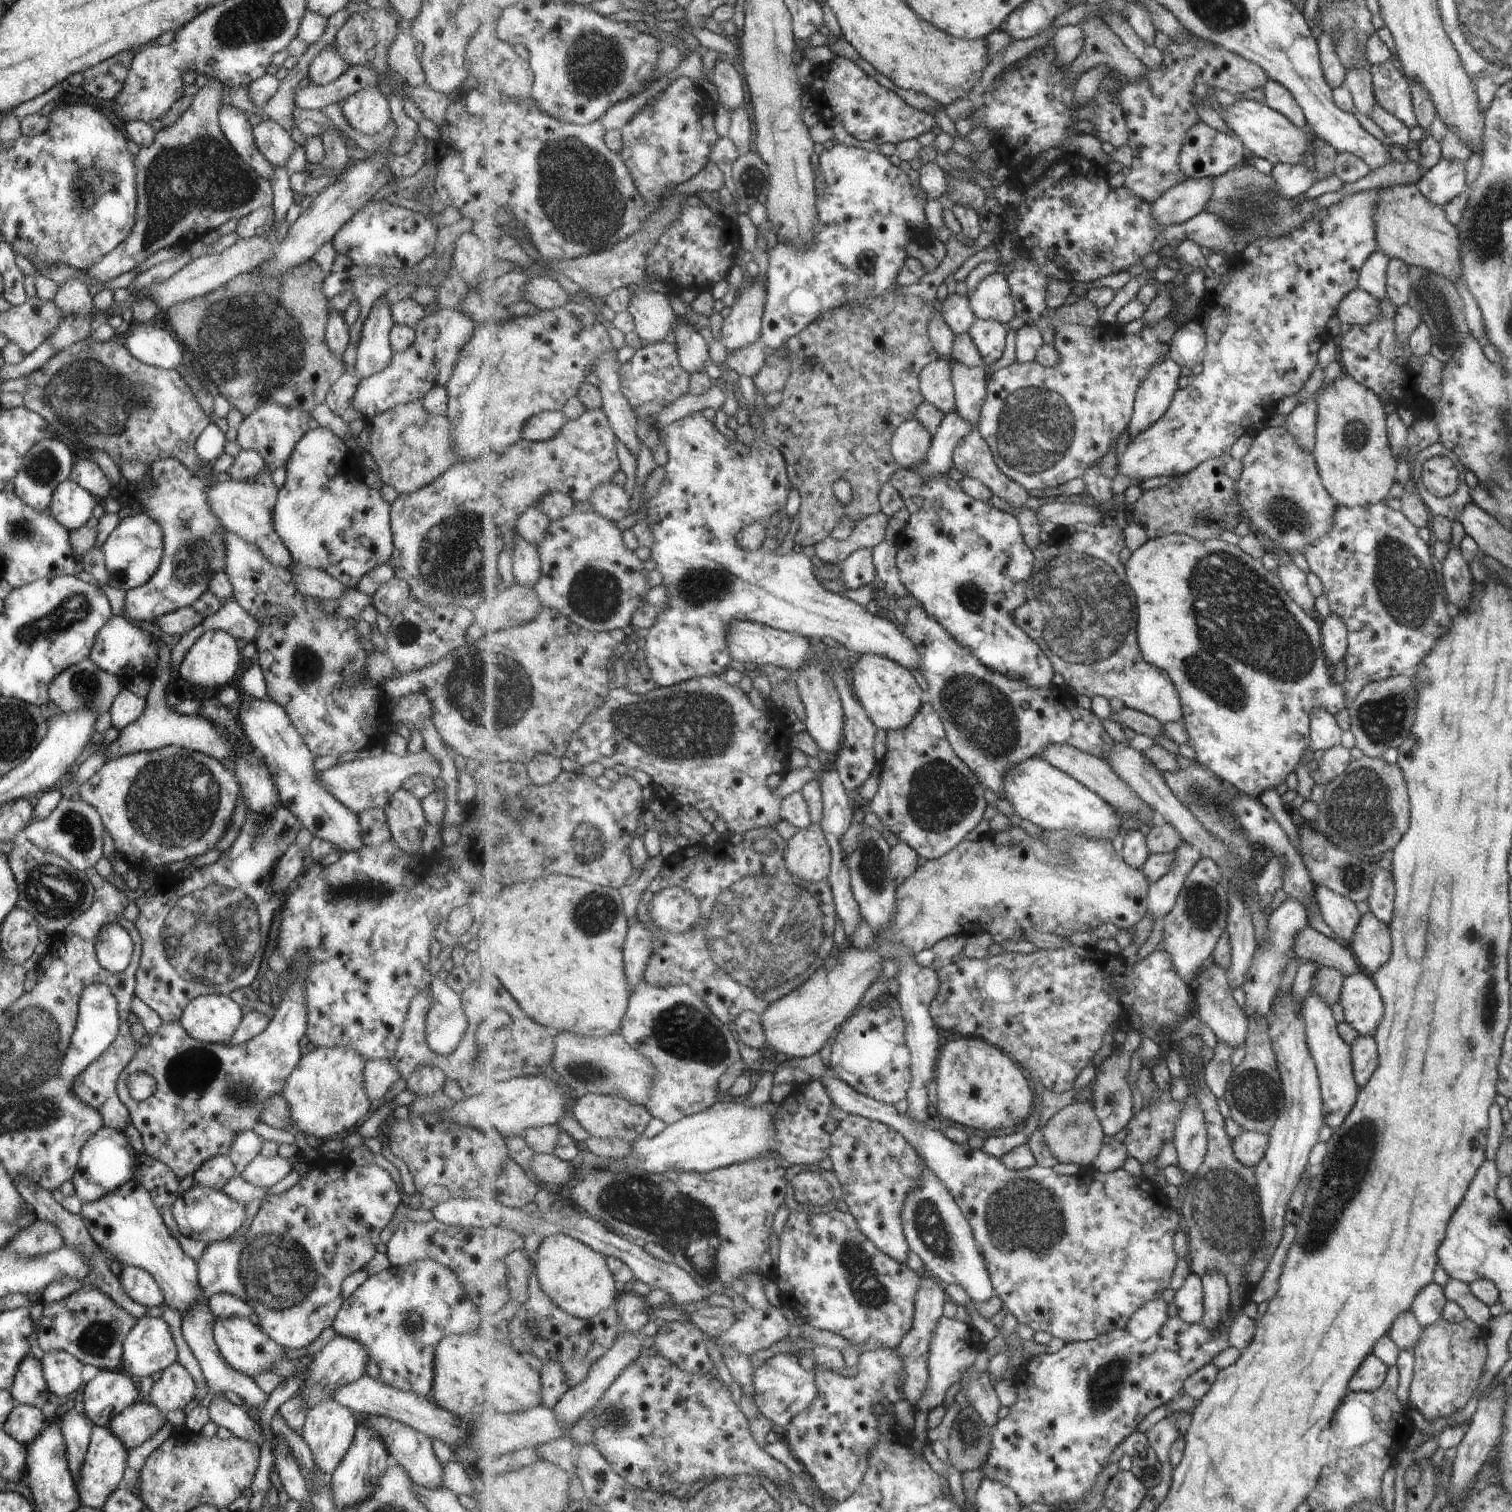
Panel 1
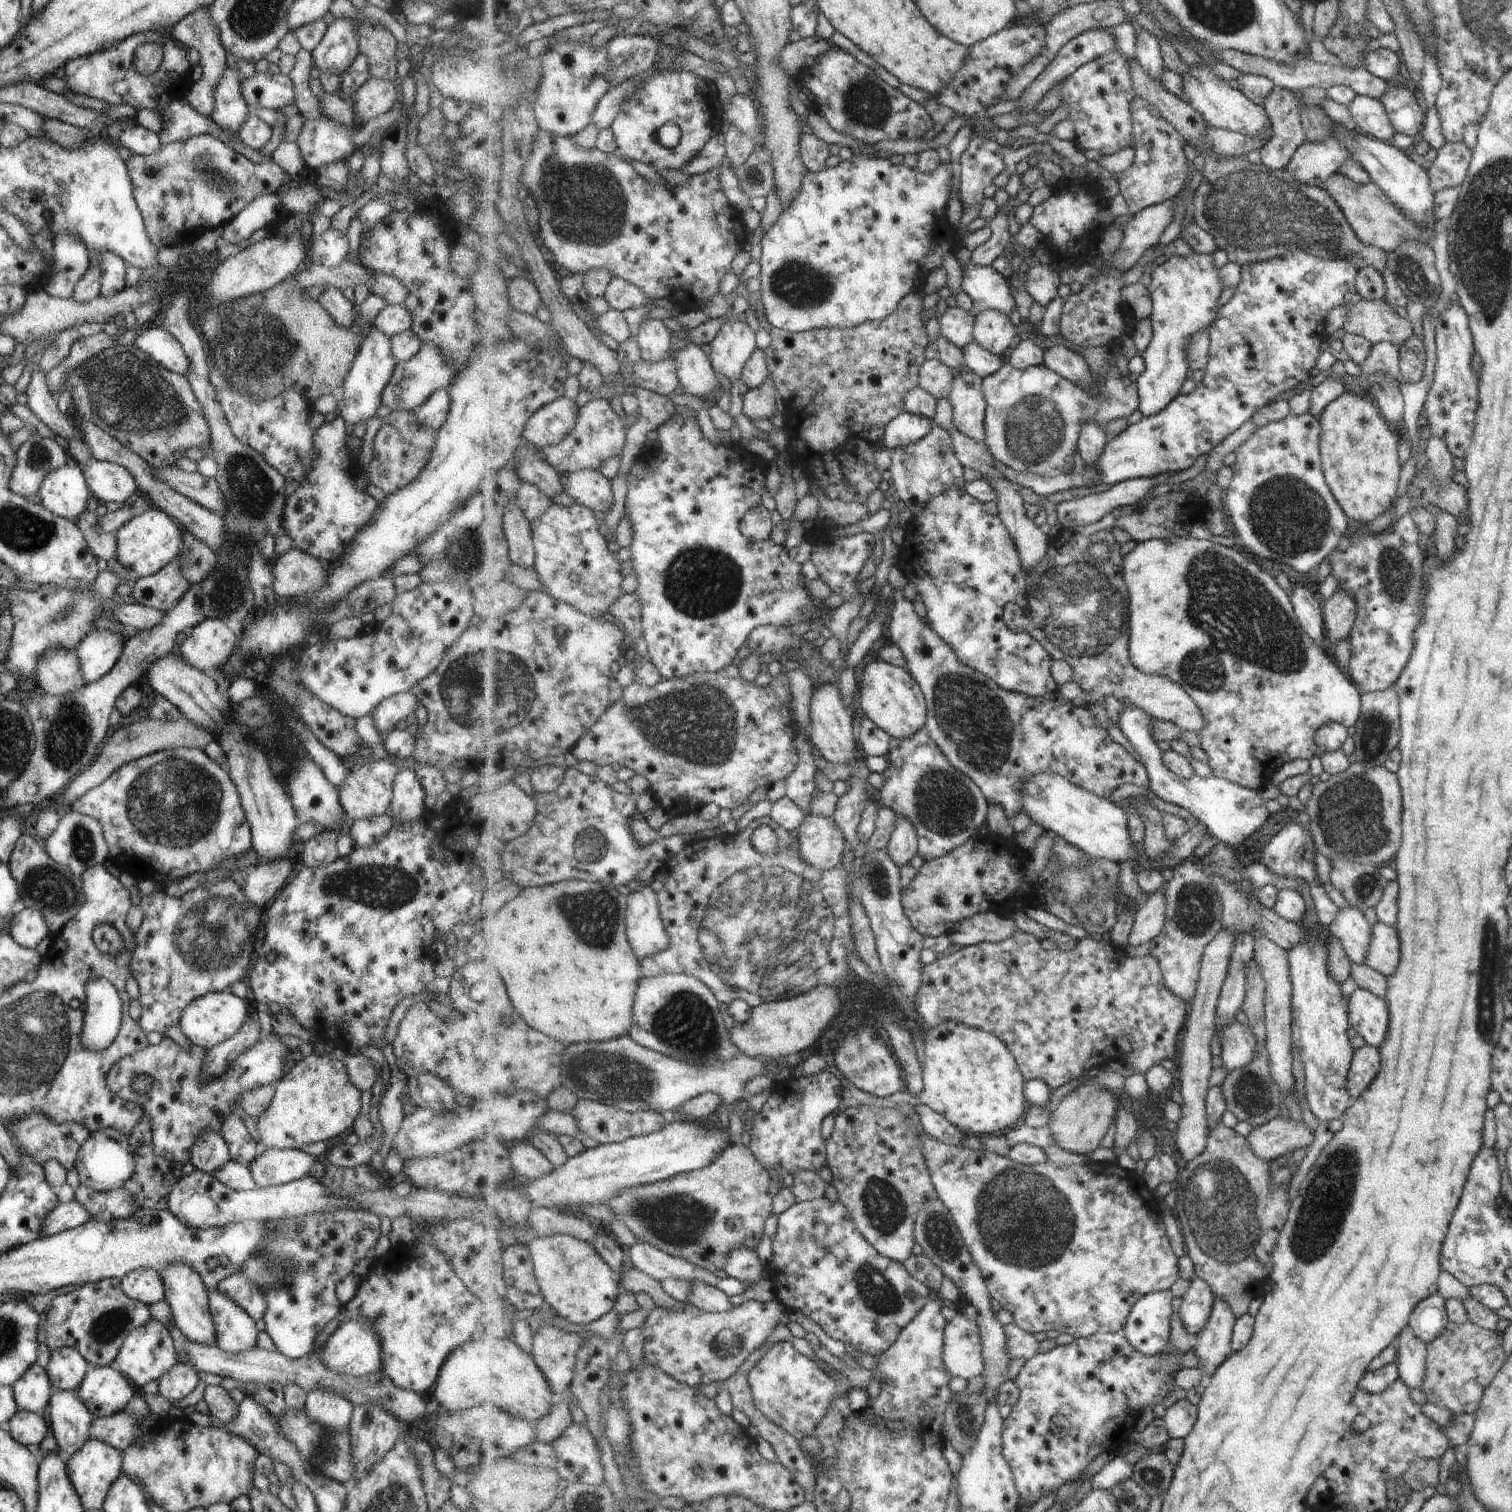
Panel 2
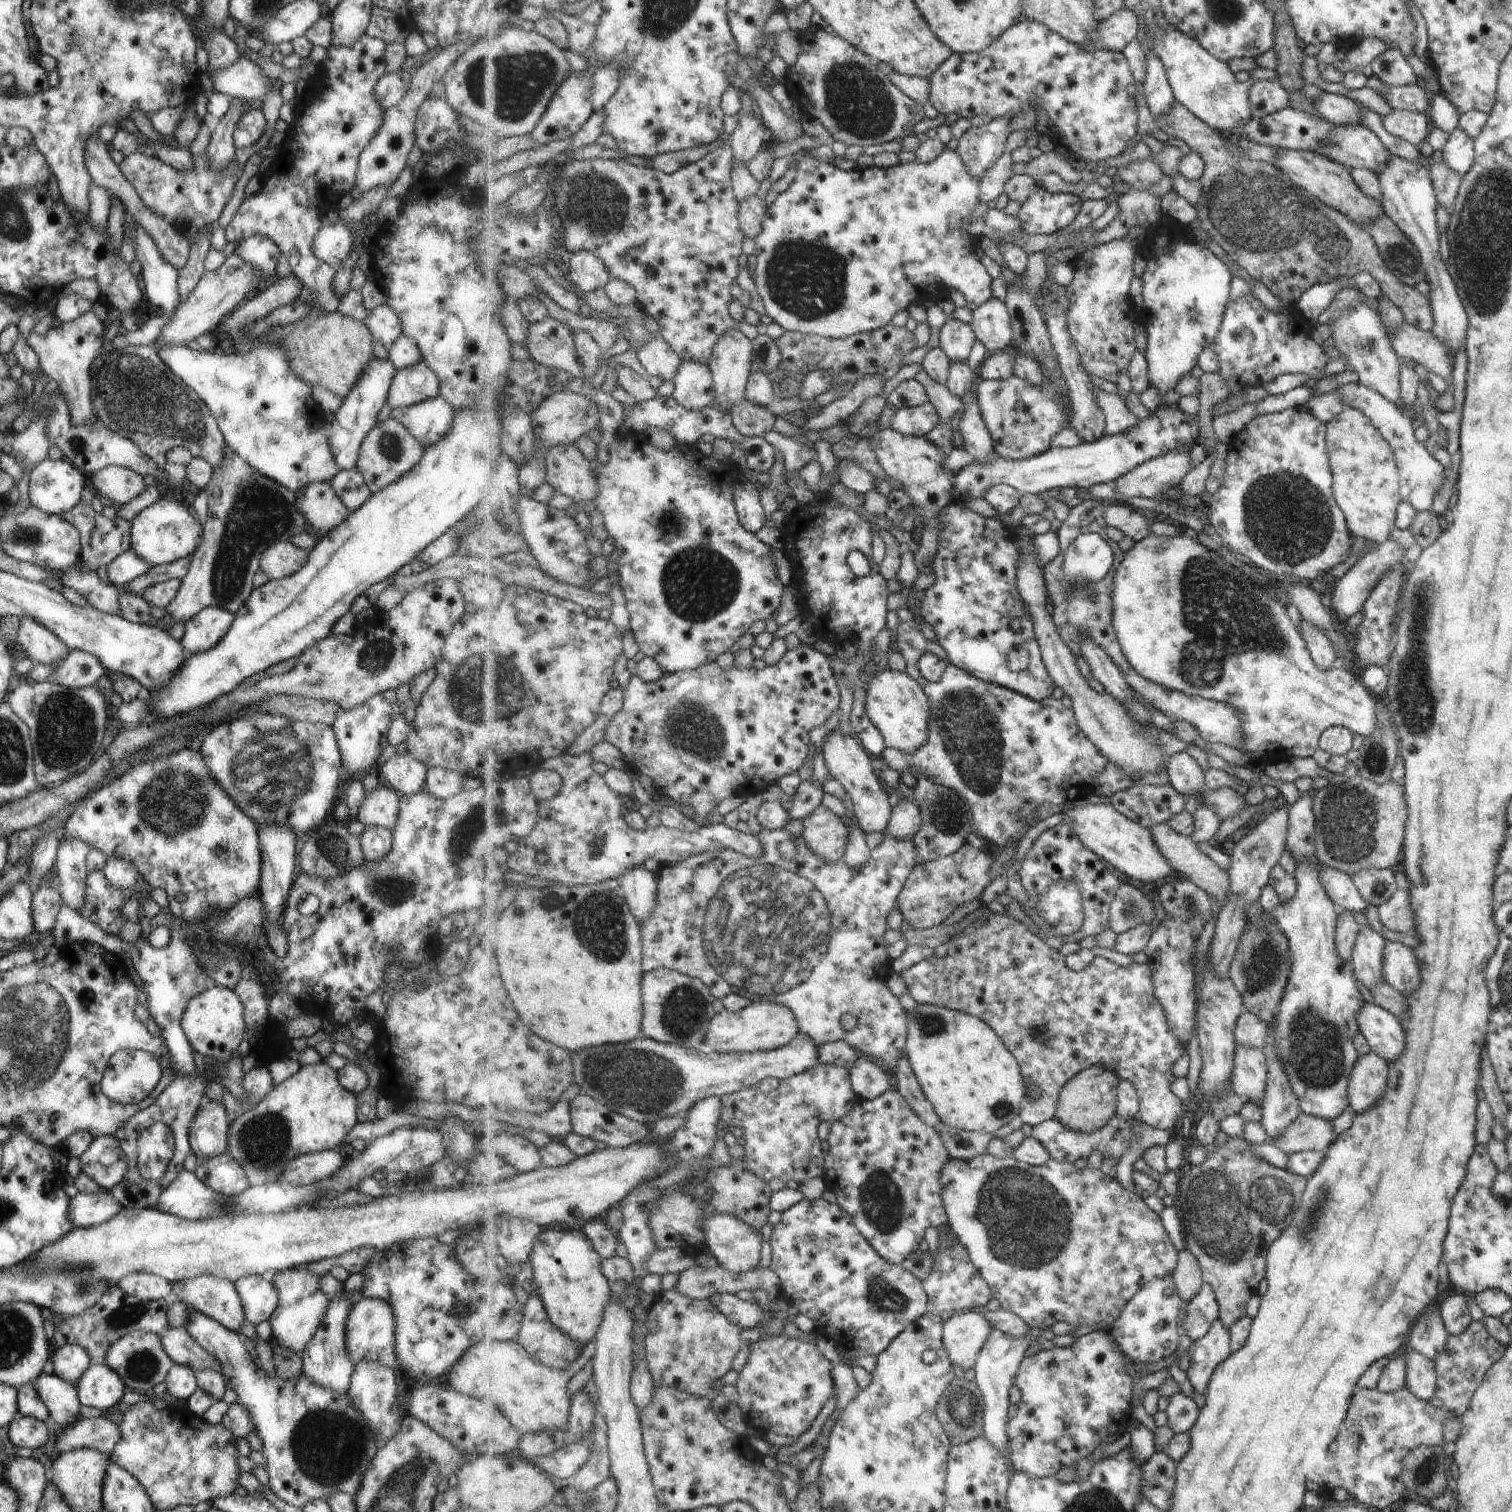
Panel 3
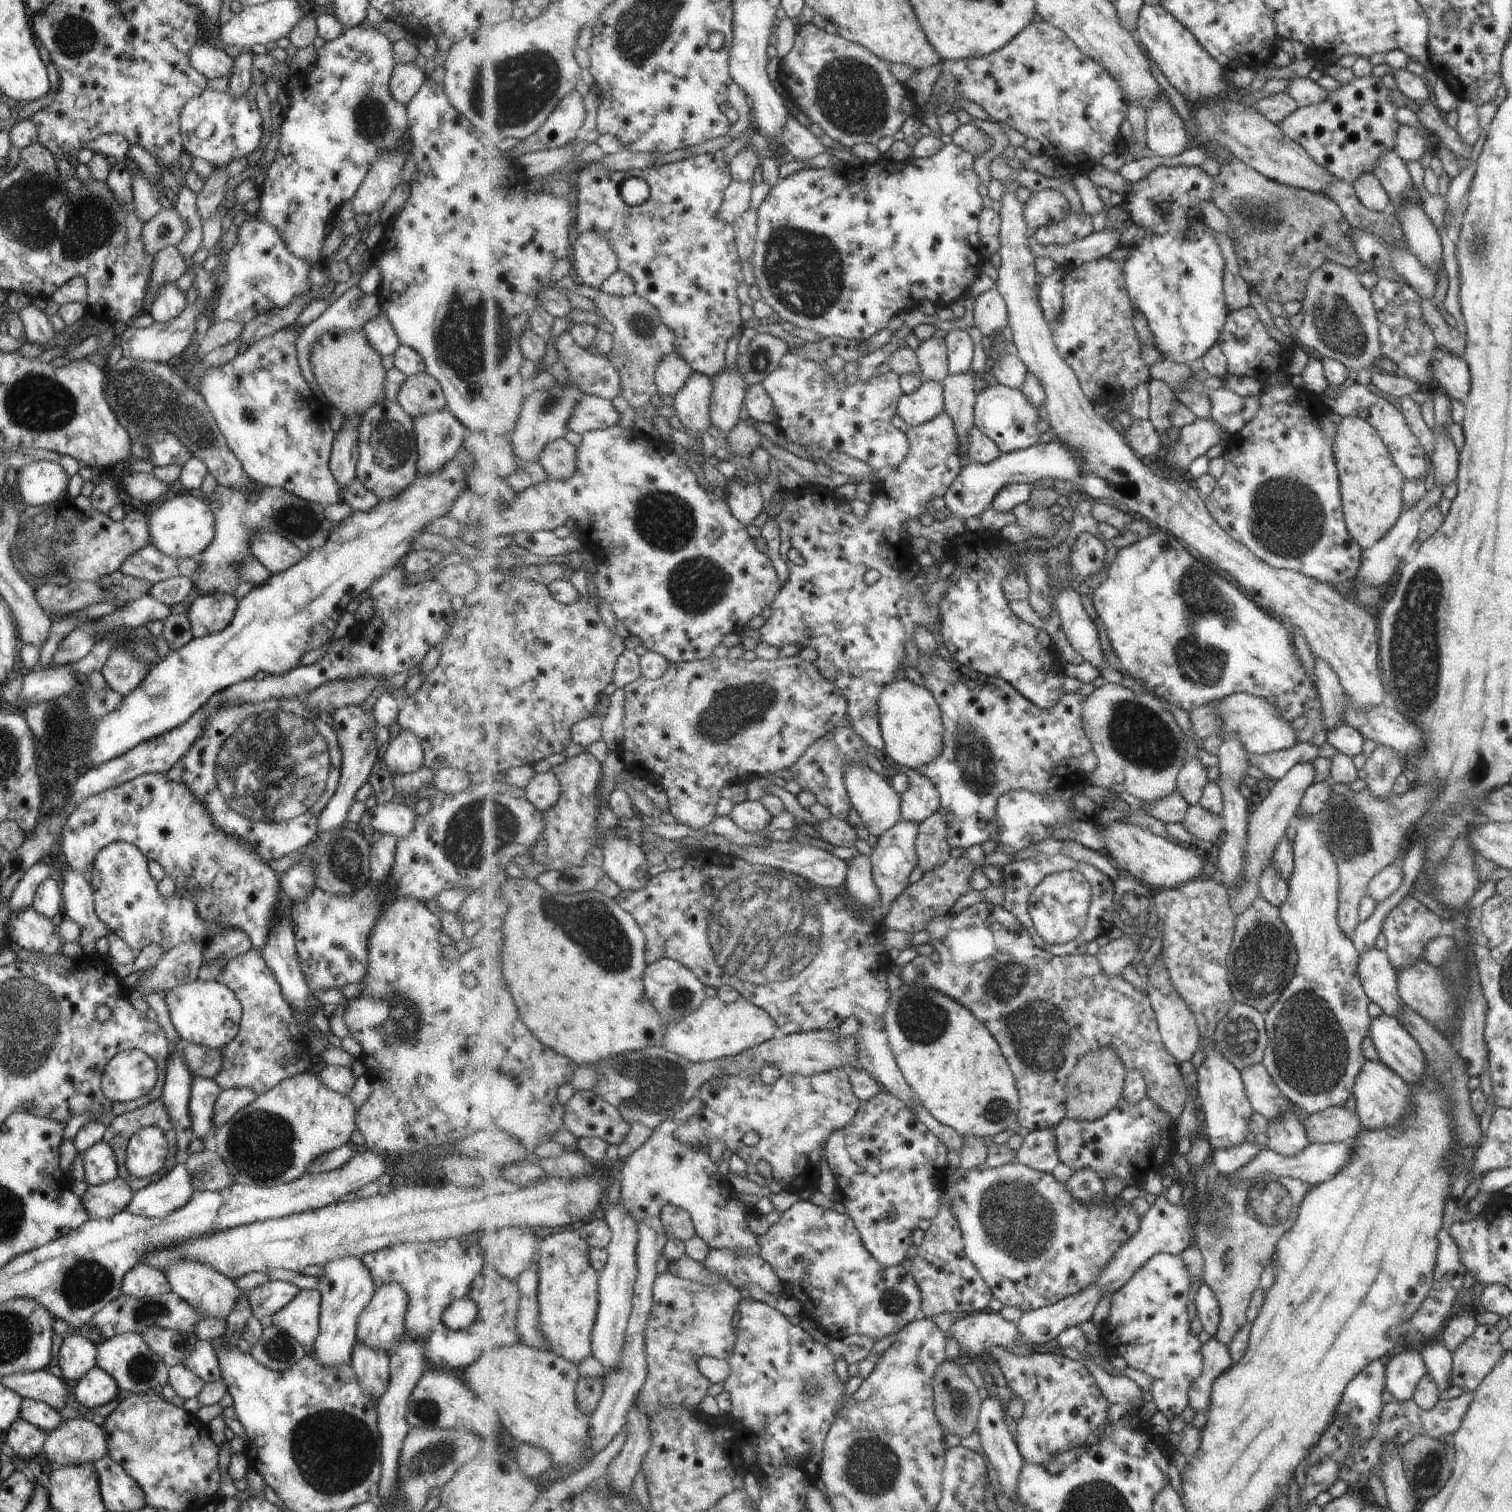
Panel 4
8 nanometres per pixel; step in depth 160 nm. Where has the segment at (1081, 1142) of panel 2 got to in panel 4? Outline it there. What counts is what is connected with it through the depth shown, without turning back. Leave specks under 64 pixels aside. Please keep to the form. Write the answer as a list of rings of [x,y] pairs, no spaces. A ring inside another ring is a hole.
[[[1102,1048],[1087,1053],[1078,1062],[1066,1086],[1066,1118],[1080,1121],[1096,1121],[1107,1116],[1124,1098],[1124,1084],[1128,1070],[1121,1056],[1114,1049]]]

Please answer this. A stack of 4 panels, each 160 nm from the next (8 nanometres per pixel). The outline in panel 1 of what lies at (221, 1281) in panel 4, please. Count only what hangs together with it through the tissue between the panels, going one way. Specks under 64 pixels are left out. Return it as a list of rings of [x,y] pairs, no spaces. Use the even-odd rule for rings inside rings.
[[[247,1317],[215,1319],[212,1335],[225,1362],[237,1372],[253,1379],[256,1375],[267,1372],[277,1361],[287,1359],[283,1353],[283,1347],[271,1340],[258,1325],[252,1324]]]

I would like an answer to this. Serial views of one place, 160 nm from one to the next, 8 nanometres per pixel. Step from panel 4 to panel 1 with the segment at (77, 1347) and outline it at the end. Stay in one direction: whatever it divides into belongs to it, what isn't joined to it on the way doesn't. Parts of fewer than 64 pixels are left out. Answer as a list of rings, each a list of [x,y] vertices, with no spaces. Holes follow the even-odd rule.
[[[47,1351],[40,1359],[42,1375],[47,1392],[60,1397],[74,1393],[81,1383],[80,1372],[83,1363],[65,1351]]]

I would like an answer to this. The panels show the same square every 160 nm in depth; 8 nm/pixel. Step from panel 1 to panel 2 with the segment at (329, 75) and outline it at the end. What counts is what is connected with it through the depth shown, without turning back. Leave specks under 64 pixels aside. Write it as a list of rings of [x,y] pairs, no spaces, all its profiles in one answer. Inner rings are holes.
[[[335,19],[333,23],[326,26],[325,32],[317,46],[311,53],[312,64],[321,72],[340,75],[351,64],[351,61],[358,55],[358,33],[356,24],[358,22],[351,19]]]

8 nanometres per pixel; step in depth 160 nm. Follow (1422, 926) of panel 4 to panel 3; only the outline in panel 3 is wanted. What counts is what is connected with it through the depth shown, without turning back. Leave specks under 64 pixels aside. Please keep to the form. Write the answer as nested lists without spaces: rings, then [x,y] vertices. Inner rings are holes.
[[[1404,889],[1397,890],[1383,904],[1377,905],[1377,914],[1382,926],[1391,932],[1414,932],[1413,913],[1409,906],[1408,892]]]

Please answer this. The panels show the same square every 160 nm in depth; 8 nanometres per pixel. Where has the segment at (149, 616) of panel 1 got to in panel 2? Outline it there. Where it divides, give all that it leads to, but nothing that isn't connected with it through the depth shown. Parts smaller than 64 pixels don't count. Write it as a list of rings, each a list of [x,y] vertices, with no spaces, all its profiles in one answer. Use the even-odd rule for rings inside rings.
[[[173,557],[157,572],[135,581],[129,600],[163,612],[168,611],[190,587],[190,582],[180,575],[180,558]]]

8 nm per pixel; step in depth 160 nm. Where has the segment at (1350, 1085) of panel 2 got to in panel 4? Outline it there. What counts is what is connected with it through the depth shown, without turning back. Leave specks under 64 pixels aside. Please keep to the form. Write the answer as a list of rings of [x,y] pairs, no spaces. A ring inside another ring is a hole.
[[[1379,1060],[1365,1061],[1360,1066],[1351,1094],[1359,1122],[1367,1130],[1390,1127],[1390,1124],[1398,1123],[1410,1111],[1410,1092],[1406,1082]]]

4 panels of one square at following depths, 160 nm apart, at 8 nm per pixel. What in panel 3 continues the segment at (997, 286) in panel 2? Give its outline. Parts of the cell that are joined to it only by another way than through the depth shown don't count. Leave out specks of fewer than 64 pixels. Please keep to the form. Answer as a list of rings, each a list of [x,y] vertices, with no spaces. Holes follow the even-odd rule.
[[[947,148],[933,162],[923,163],[914,160],[910,163],[901,163],[887,168],[873,166],[863,169],[855,166],[850,171],[845,171],[837,167],[837,164],[834,166],[833,163],[815,159],[813,170],[797,171],[789,188],[778,194],[764,220],[763,232],[755,239],[753,253],[756,253],[756,263],[753,273],[756,276],[757,293],[764,303],[766,314],[785,332],[795,331],[832,339],[846,339],[862,332],[876,331],[891,325],[891,320],[895,318],[897,312],[909,308],[913,302],[931,299],[942,286],[948,290],[955,289],[961,292],[967,300],[967,306],[972,311],[979,308],[993,298],[993,292],[991,292],[993,278],[989,274],[986,263],[981,264],[977,260],[977,254],[973,258],[971,252],[967,252],[967,248],[969,248],[969,236],[967,236],[969,234],[969,222],[971,222],[971,214],[977,208],[977,198],[981,196],[977,181],[976,177],[971,176],[969,169],[962,161],[962,156],[959,156],[956,150],[952,151]]]

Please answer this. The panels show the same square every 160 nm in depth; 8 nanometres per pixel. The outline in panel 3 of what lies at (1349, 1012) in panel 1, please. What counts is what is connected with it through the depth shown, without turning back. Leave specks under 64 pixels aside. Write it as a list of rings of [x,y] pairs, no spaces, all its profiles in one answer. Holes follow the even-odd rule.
[[[1363,1002],[1356,1012],[1358,1033],[1369,1045],[1370,1052],[1384,1061],[1394,1061],[1404,1049],[1401,1022],[1375,1003]]]

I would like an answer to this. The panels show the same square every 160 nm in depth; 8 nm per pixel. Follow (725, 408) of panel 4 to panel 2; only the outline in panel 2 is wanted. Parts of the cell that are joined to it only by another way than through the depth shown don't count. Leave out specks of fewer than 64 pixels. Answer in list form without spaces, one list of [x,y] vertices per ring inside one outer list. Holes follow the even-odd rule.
[[[731,319],[709,343],[708,354],[715,371],[729,381],[741,380],[742,368],[757,348],[756,331],[746,321]]]

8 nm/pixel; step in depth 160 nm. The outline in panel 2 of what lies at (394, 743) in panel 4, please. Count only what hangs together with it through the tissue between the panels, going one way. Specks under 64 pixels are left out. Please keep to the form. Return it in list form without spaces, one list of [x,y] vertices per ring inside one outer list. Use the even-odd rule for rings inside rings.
[[[401,768],[392,782],[392,797],[385,813],[393,823],[410,823],[426,810],[423,805],[425,796],[414,769]]]

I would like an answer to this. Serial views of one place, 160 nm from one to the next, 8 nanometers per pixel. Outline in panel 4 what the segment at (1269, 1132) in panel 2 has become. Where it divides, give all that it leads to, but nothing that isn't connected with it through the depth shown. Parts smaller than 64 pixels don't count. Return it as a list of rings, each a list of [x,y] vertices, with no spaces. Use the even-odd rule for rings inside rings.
[[[1329,1107],[1318,1113],[1308,1114],[1304,1118],[1303,1130],[1309,1143],[1343,1143],[1350,1142],[1364,1131],[1356,1112],[1348,1112],[1343,1107]]]

